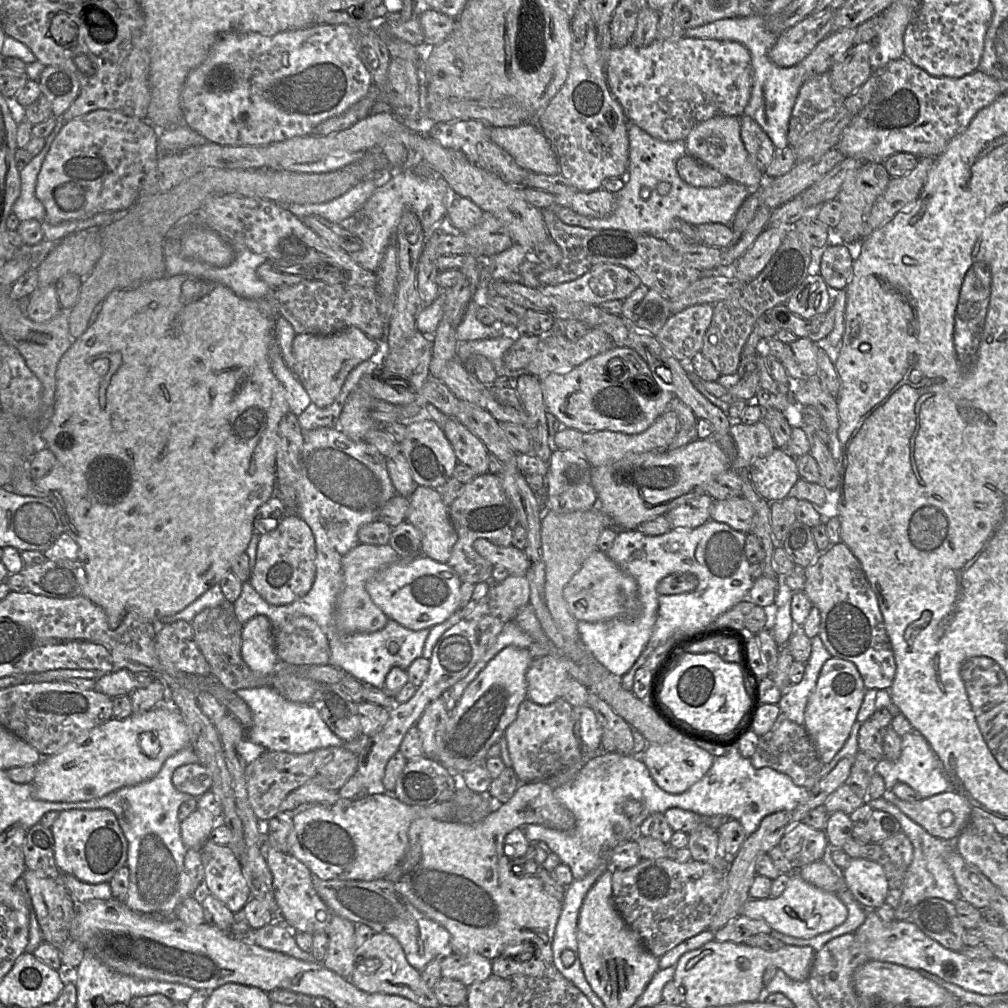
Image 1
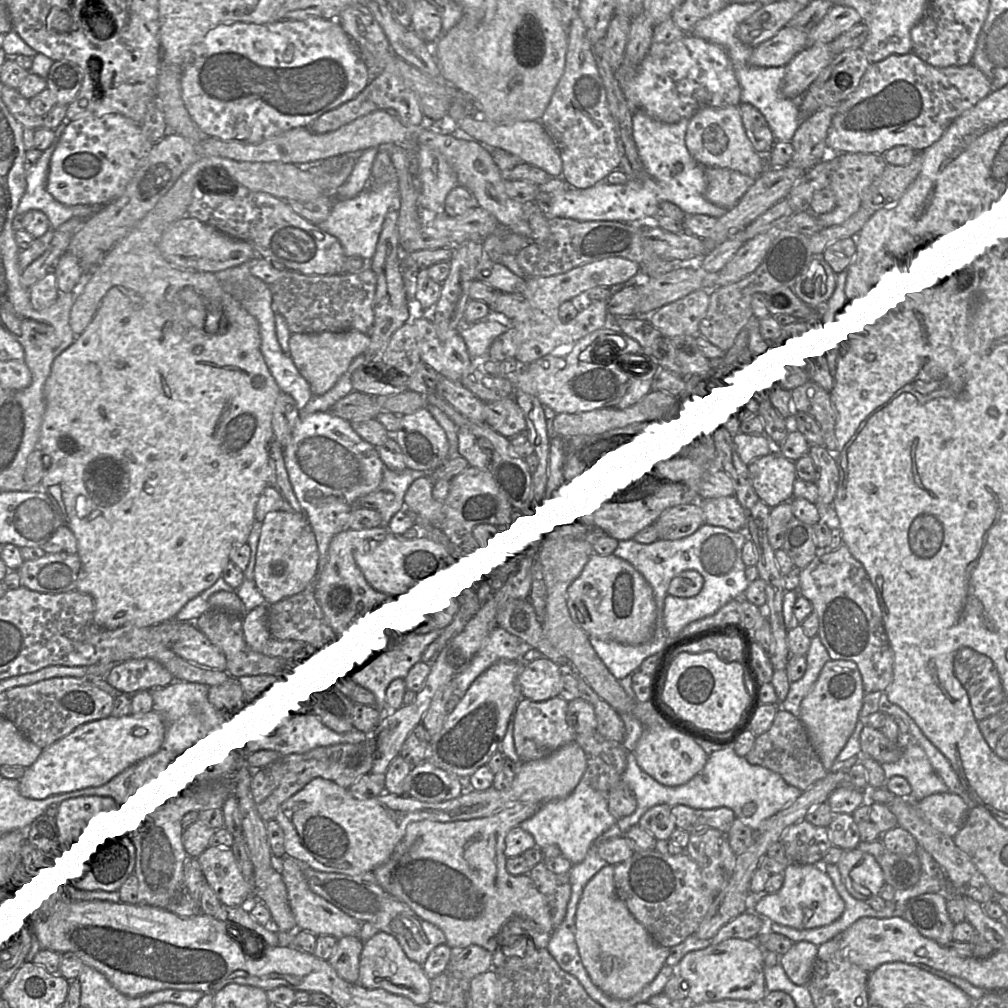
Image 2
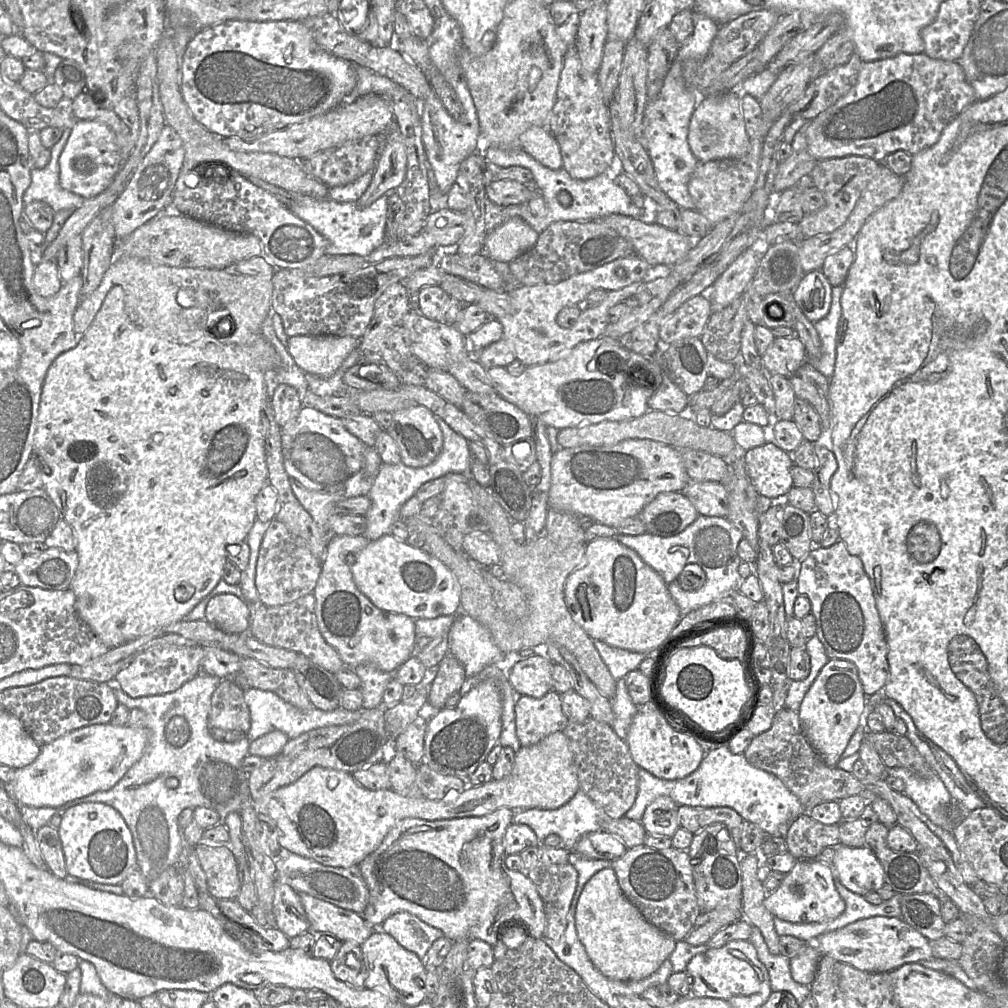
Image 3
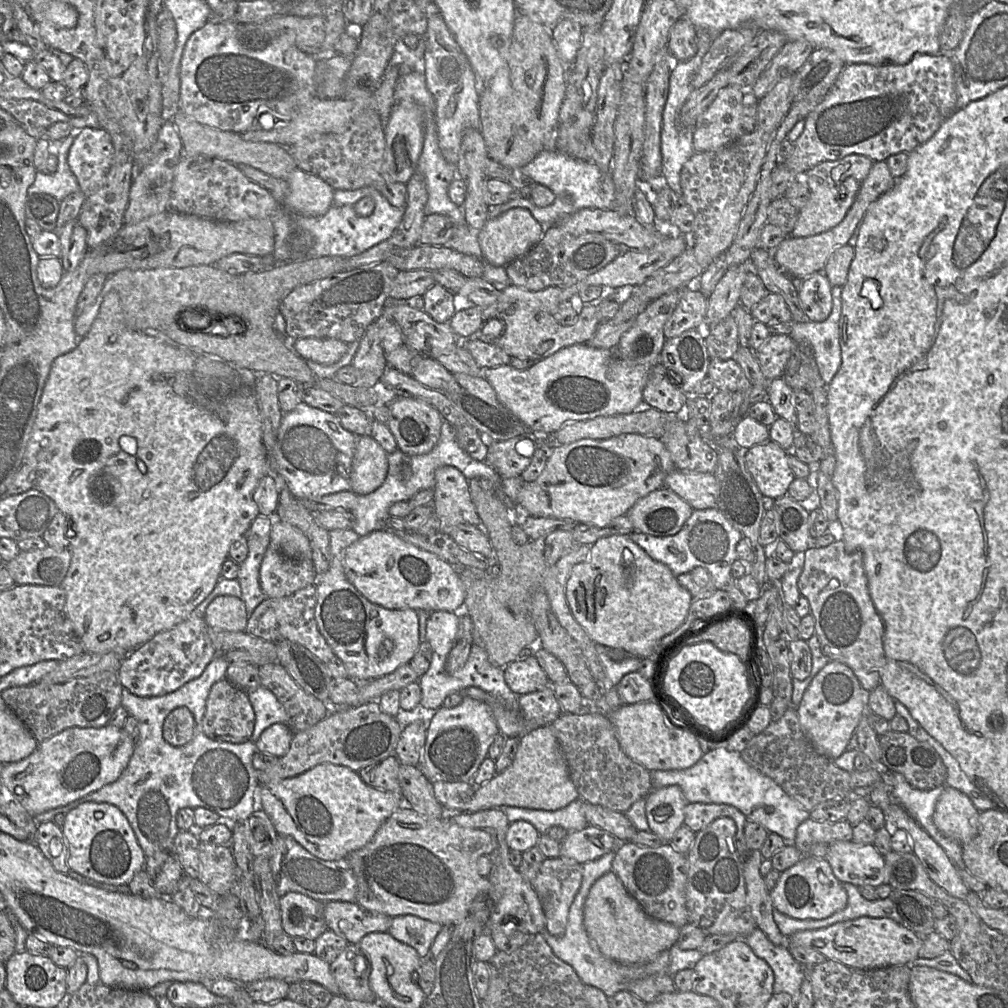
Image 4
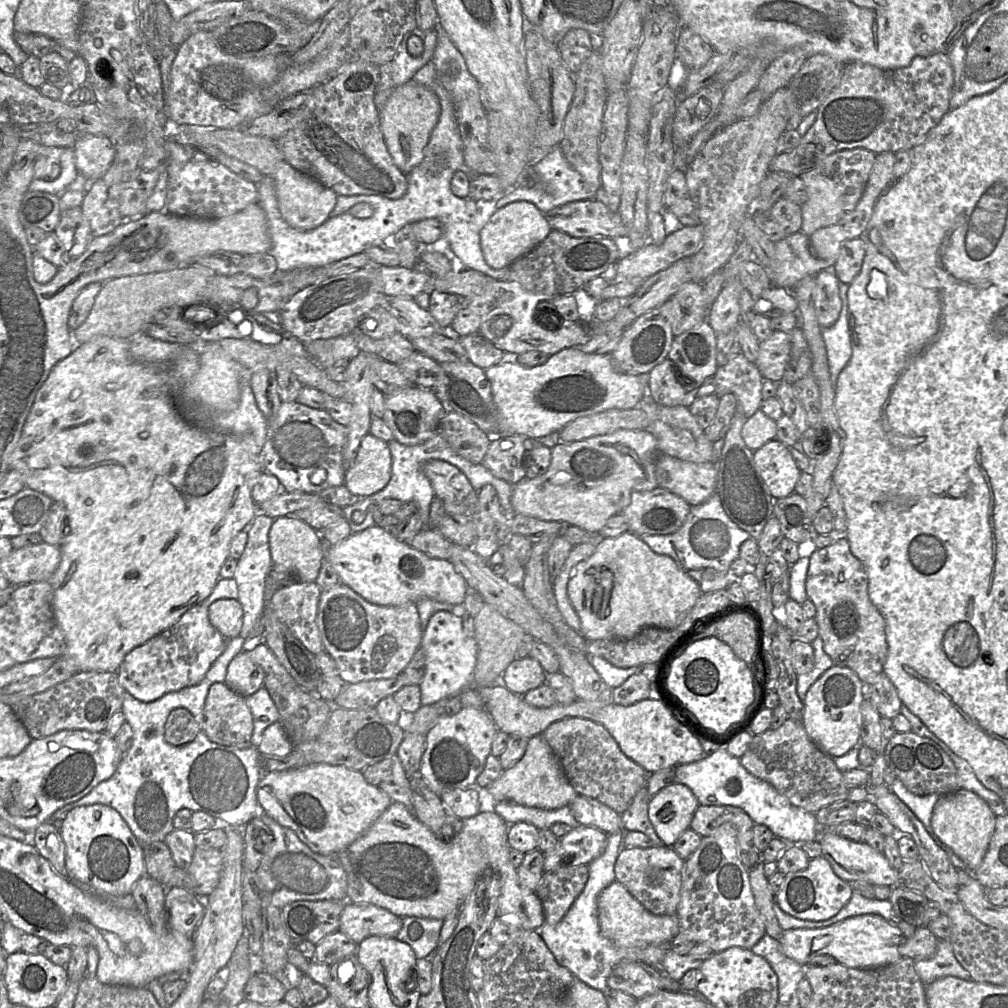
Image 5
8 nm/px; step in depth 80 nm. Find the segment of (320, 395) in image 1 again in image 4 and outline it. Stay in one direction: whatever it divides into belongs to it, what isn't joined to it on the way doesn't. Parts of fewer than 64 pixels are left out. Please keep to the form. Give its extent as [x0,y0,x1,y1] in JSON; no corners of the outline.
[291,338,348,365]

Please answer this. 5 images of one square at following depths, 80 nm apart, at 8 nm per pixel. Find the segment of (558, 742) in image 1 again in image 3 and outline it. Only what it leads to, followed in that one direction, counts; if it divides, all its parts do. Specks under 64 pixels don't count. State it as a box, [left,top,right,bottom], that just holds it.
[516,689,569,746]

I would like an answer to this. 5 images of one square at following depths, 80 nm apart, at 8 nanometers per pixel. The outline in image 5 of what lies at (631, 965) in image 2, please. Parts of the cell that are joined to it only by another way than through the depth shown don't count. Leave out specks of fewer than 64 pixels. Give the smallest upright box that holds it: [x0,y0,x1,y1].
[597,880,680,948]

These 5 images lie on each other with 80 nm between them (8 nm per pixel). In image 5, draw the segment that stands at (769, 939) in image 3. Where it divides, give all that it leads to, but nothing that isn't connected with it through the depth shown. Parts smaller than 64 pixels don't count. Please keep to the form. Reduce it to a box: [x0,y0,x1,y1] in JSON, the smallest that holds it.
[749,853,783,940]

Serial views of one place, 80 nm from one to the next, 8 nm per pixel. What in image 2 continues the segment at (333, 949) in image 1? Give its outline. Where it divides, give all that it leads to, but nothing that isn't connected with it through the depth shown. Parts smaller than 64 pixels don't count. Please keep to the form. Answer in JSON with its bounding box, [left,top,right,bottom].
[327,936,363,983]

